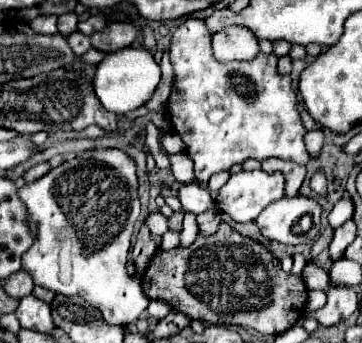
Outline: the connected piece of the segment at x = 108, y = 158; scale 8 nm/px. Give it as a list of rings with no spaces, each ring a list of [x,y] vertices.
[[[116,148],[88,150],[62,162],[36,182],[22,186],[18,190],[18,198],[28,210],[30,234],[34,238],[32,248],[22,258],[22,270],[32,276],[34,284],[64,296],[80,296],[90,306],[98,308],[108,324],[124,326],[138,320],[150,300],[142,294],[140,282],[132,280],[126,272],[126,256],[132,244],[134,222],[140,214],[136,162]]]

